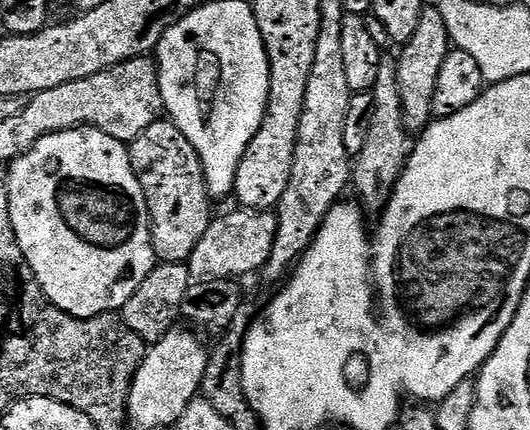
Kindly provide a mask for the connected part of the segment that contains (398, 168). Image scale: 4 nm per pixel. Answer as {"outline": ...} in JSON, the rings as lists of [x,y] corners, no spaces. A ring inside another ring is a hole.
{"outline":[[[381,59],[378,70],[378,82],[372,88],[374,98],[374,122],[370,122],[370,134],[366,138],[366,146],[354,157],[351,187],[356,188],[359,203],[369,213],[383,213],[388,207],[393,190],[408,164],[408,156],[412,152],[413,137],[404,121],[402,94],[398,88],[397,61]]]}

